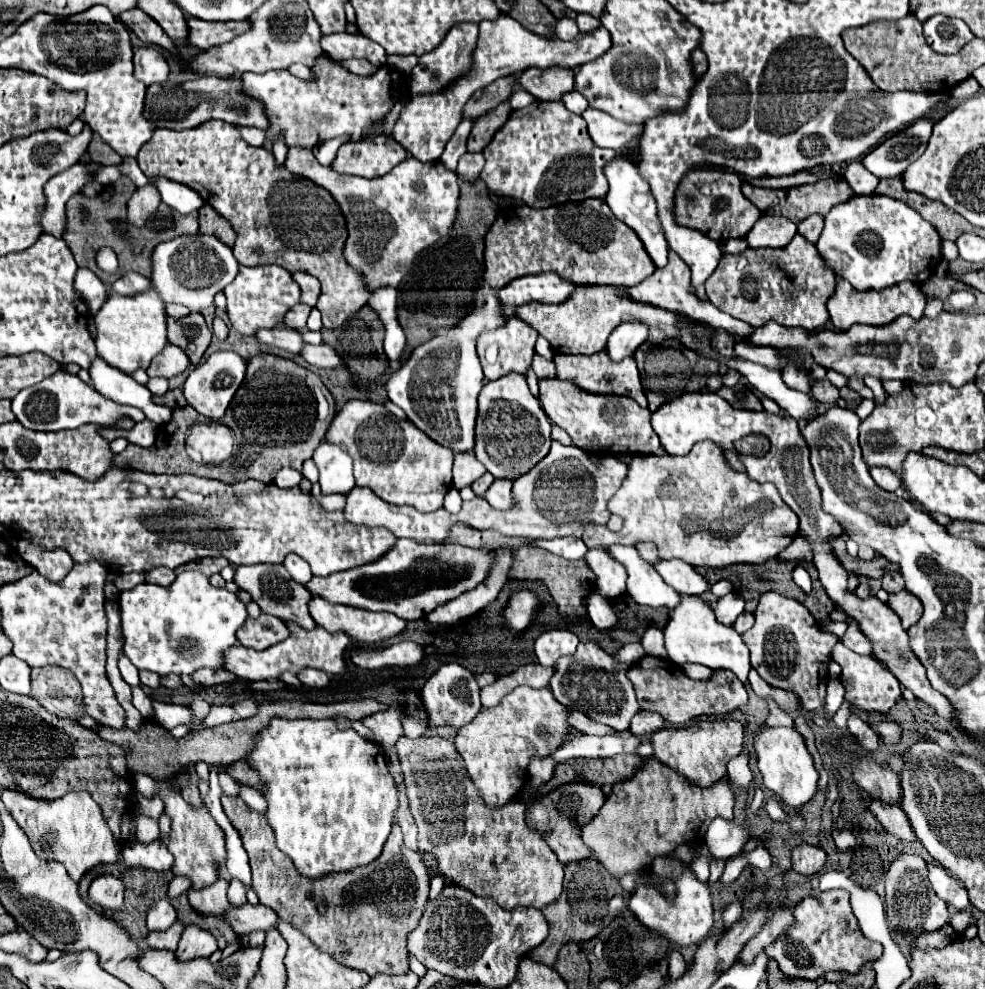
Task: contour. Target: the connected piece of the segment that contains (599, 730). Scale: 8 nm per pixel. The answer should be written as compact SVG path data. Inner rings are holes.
M569 710L569 726L577 732L583 732L583 734L615 734L609 726L603 726L599 722L593 722L591 718L587 718L583 712L577 712L577 710Z

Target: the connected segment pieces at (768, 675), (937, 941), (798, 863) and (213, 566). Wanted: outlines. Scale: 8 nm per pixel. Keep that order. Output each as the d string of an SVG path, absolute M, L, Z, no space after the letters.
M765 592L759 598L759 606L753 616L753 628L743 634L743 642L751 654L751 666L771 686L795 692L801 708L813 712L815 708L823 706L827 688L827 662L831 660L831 646L839 638L831 632L825 632L801 602L777 592Z
M947 925L940 930L924 932L921 934L916 940L916 947L919 949L943 948L955 937L956 933L954 929L951 925Z
M801 844L793 850L793 870L805 876L813 876L819 874L823 870L823 866L827 864L827 854L823 848L819 846L809 846L809 844Z
M199 558L199 560L193 560L189 564L175 568L175 574L187 572L187 570L199 570L205 576L213 576L213 574L219 574L225 566L229 566L229 562L225 558Z

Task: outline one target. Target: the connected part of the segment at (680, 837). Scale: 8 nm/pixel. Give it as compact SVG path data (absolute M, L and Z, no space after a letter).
M649 756L649 758L643 760L643 766L639 770L635 770L635 774L629 780L617 782L611 788L611 792L609 792L605 804L601 806L599 814L595 814L585 826L581 826L581 840L591 848L597 862L601 866L605 866L613 878L619 880L621 876L625 876L629 872L645 870L653 856L671 854L683 842L701 844L705 828L711 822L711 818L721 816L721 818L731 820L733 818L733 806L735 806L735 796L729 788L727 778L717 780L709 788L701 788L701 786L687 782L683 776L673 772L669 766L659 762L655 756Z

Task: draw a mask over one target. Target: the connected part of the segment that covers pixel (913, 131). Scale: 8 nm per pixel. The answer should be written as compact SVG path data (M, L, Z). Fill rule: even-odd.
M923 118L923 122L915 122L915 126L909 126L887 138L881 146L869 152L861 164L877 178L901 176L909 164L913 164L925 152L927 140L931 136L931 126L933 122L927 118Z

